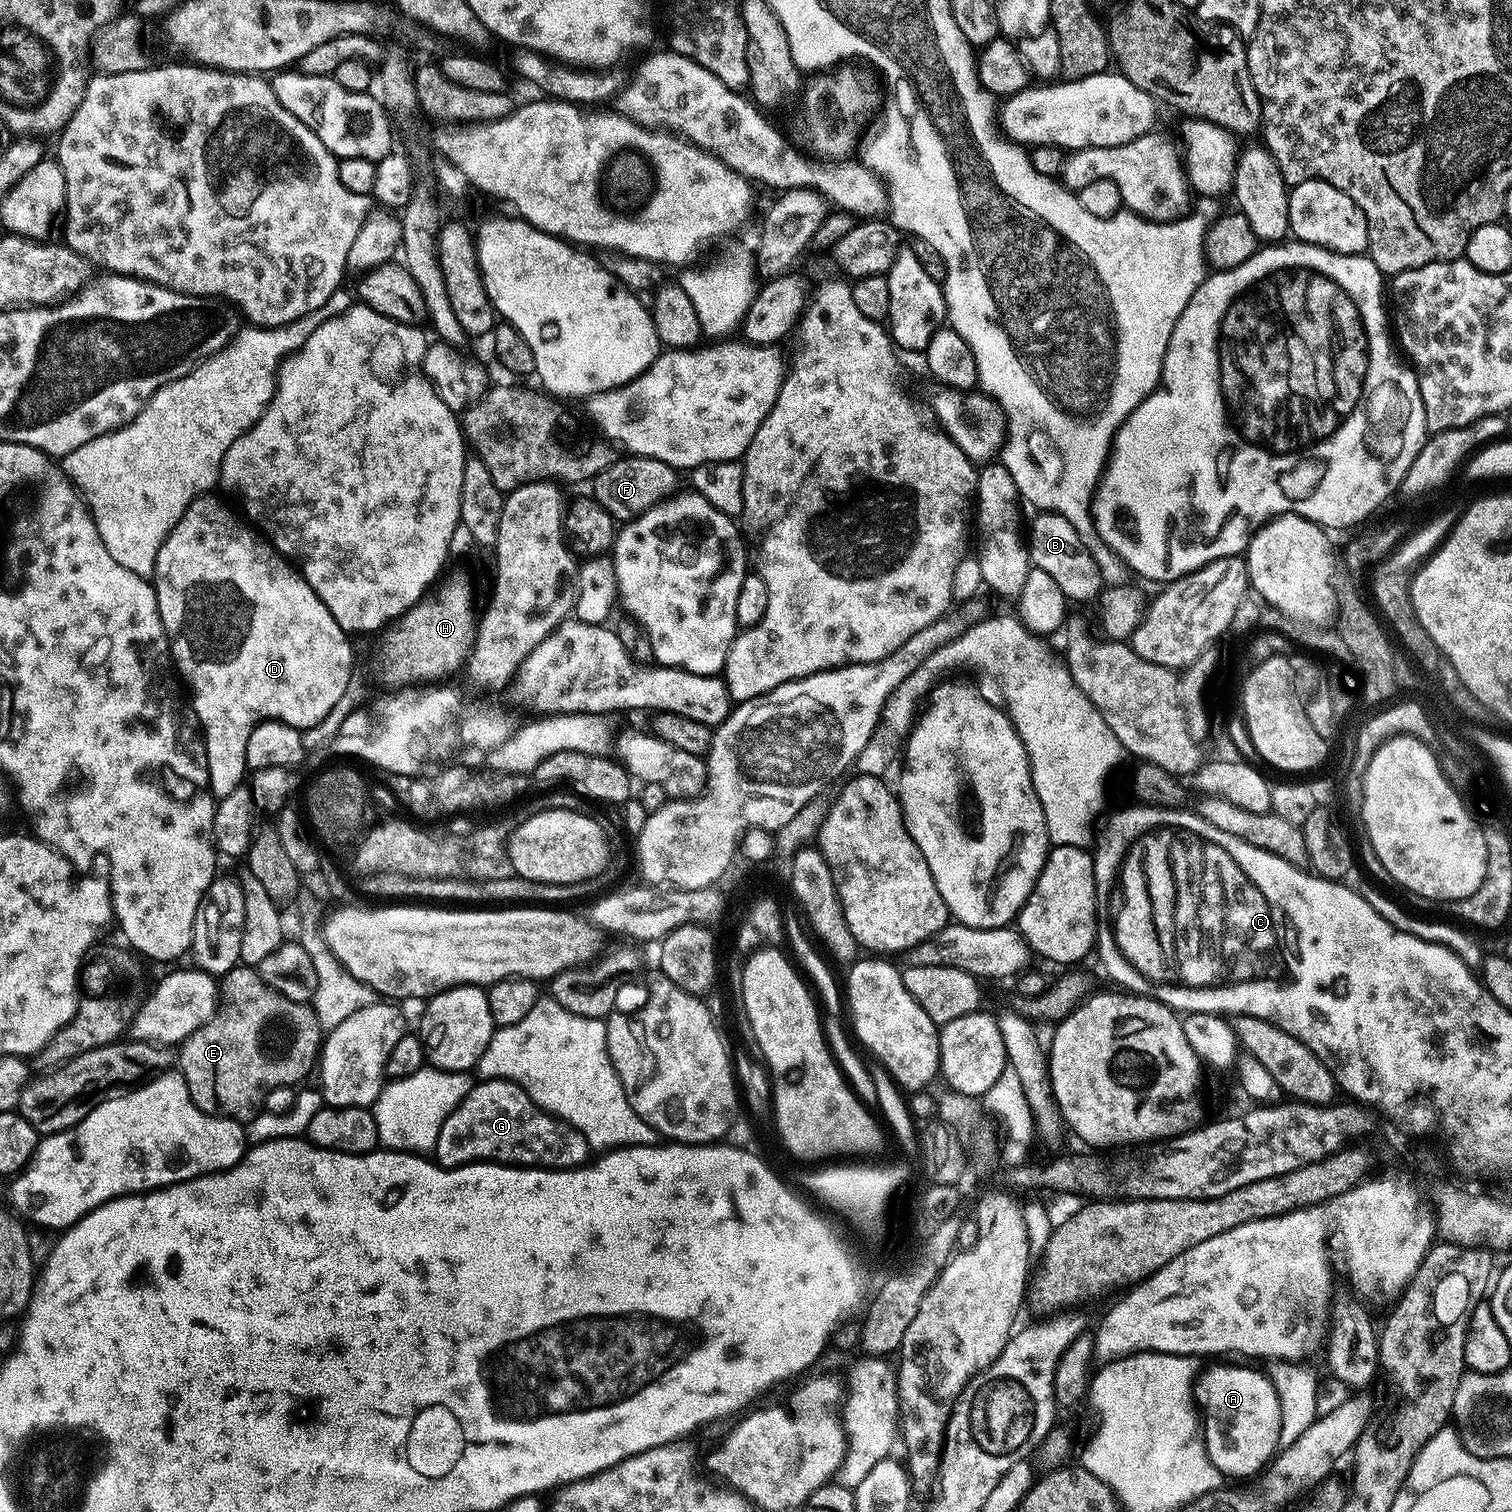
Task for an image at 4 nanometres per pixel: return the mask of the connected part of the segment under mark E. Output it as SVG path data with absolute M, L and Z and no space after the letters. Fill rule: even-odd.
M237 966L229 970L222 977L222 983L219 985L220 1002L207 1024L203 1024L198 1030L194 1030L194 1034L190 1034L182 1041L178 1048L178 1071L183 1076L186 1086L190 1090L190 1098L204 1113L208 1116L225 1116L227 1120L239 1120L247 1122L253 1120L256 1115L264 1107L264 1099L270 1090L274 1090L278 1086L293 1086L299 1085L304 1075L308 1071L315 1069L318 1064L318 1057L322 1047L322 1029L316 1013L312 1011L308 1004L298 1004L294 1000L290 1000L286 996L278 994L270 986L266 986L266 982L262 982L262 978L256 973L255 967L252 966Z

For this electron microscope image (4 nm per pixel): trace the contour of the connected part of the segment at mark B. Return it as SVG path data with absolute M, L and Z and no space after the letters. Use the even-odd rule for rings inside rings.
M1041 511L1036 514L1032 520L1032 529L1029 532L1027 529L1026 532L1026 547L1031 567L1046 570L1046 574L1050 574L1050 578L1054 578L1054 582L1058 582L1058 590L1062 590L1065 600L1069 602L1075 602L1075 600L1095 601L1099 597L1102 591L1102 577L1096 566L1096 559L1092 557L1092 551L1084 544L1078 530L1074 530L1074 526L1070 526L1067 518L1059 516L1056 512Z

